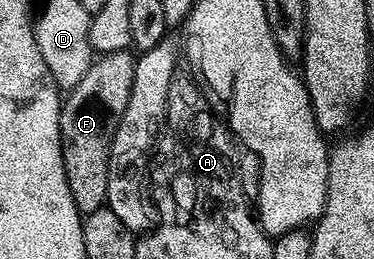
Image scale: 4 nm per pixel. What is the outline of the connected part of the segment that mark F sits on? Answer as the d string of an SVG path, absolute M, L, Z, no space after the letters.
M130 50L113 51L100 56L92 63L85 77L68 92L61 108L60 133L61 155L68 177L68 187L78 211L89 214L104 206L107 181L109 180L110 145L113 143L117 122L130 100L134 84L136 58Z

